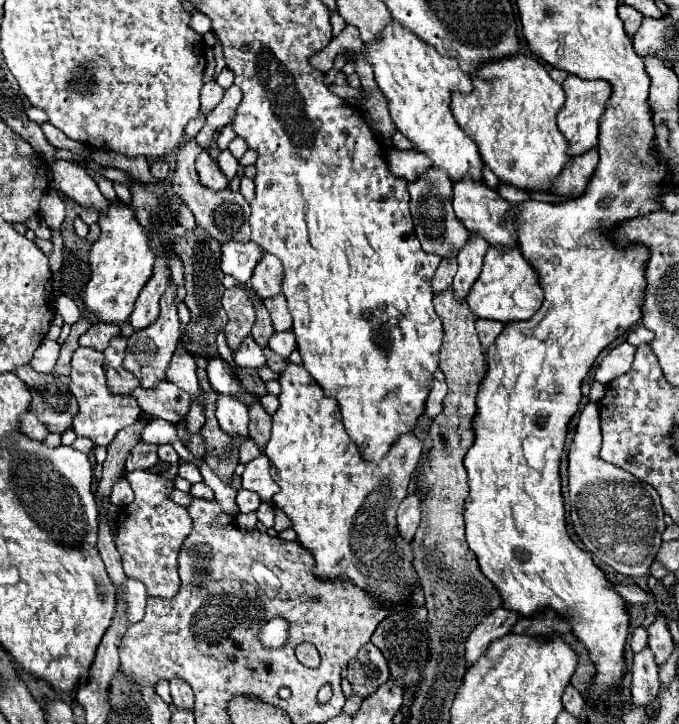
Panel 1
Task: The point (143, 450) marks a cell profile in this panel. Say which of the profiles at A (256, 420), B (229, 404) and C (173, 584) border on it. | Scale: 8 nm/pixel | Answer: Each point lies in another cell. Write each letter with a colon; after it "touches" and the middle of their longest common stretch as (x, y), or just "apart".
A: apart
B: apart
C: touches (137, 469)

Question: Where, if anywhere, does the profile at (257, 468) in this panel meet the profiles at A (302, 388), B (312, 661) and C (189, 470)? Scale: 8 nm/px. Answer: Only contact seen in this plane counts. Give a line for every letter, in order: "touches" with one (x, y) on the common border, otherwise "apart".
A: touches (271, 475)
B: apart
C: apart

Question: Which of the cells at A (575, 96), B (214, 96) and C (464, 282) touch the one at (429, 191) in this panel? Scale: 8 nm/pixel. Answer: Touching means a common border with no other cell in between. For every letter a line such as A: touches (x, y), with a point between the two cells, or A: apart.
A: apart
B: apart
C: touches (464, 245)

